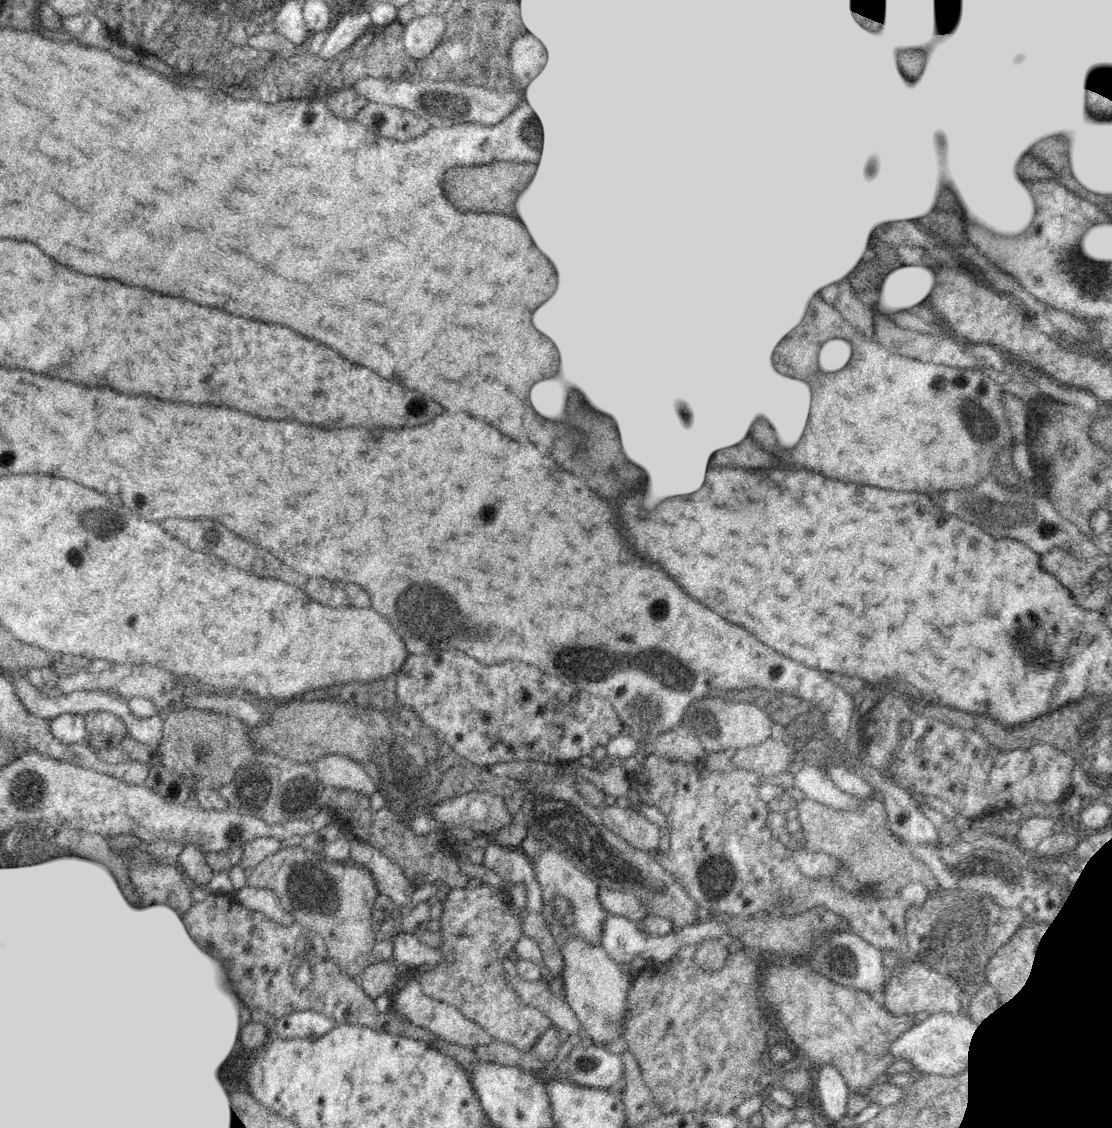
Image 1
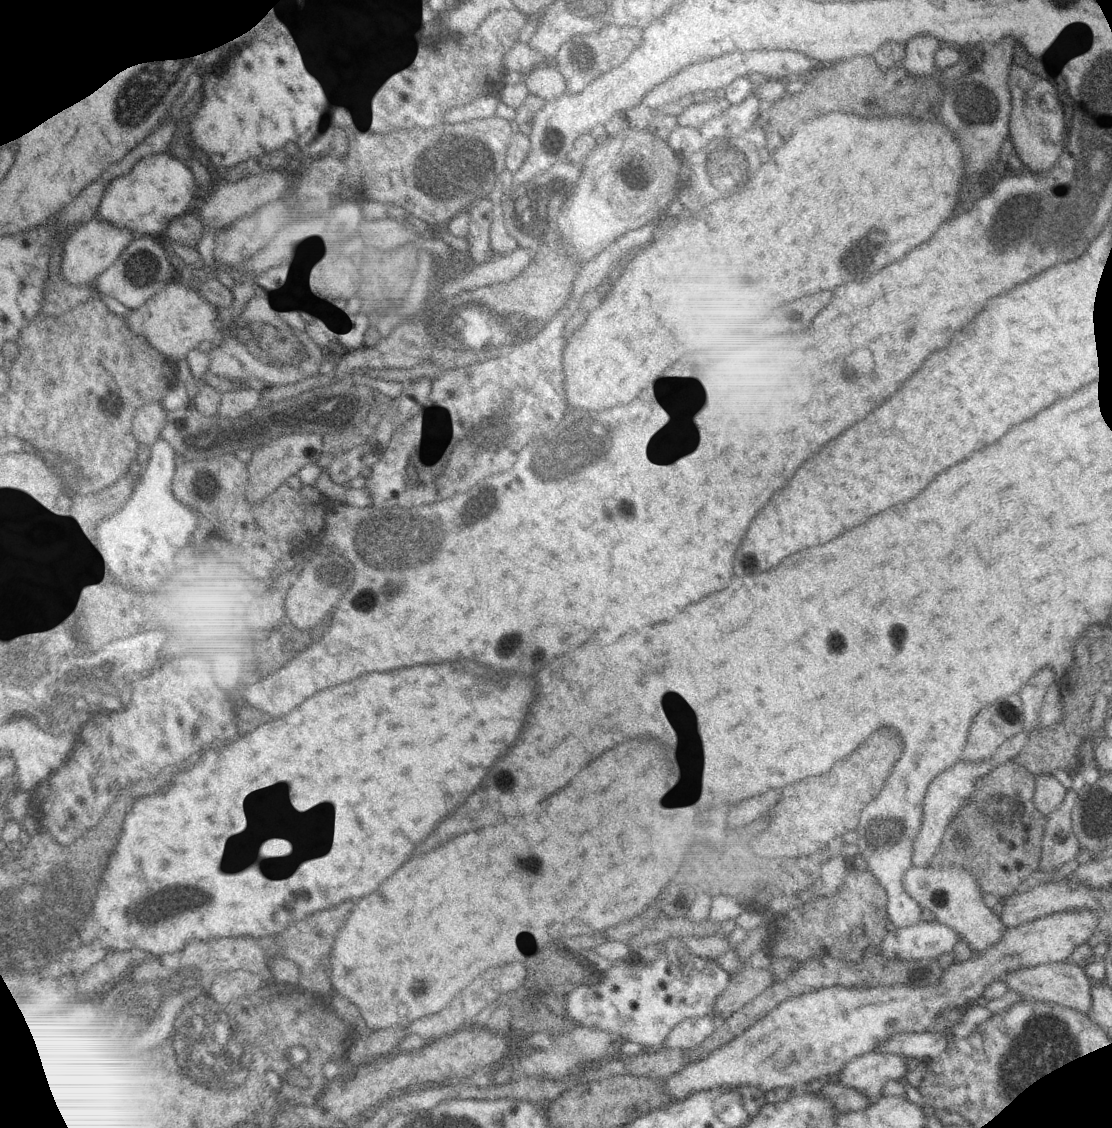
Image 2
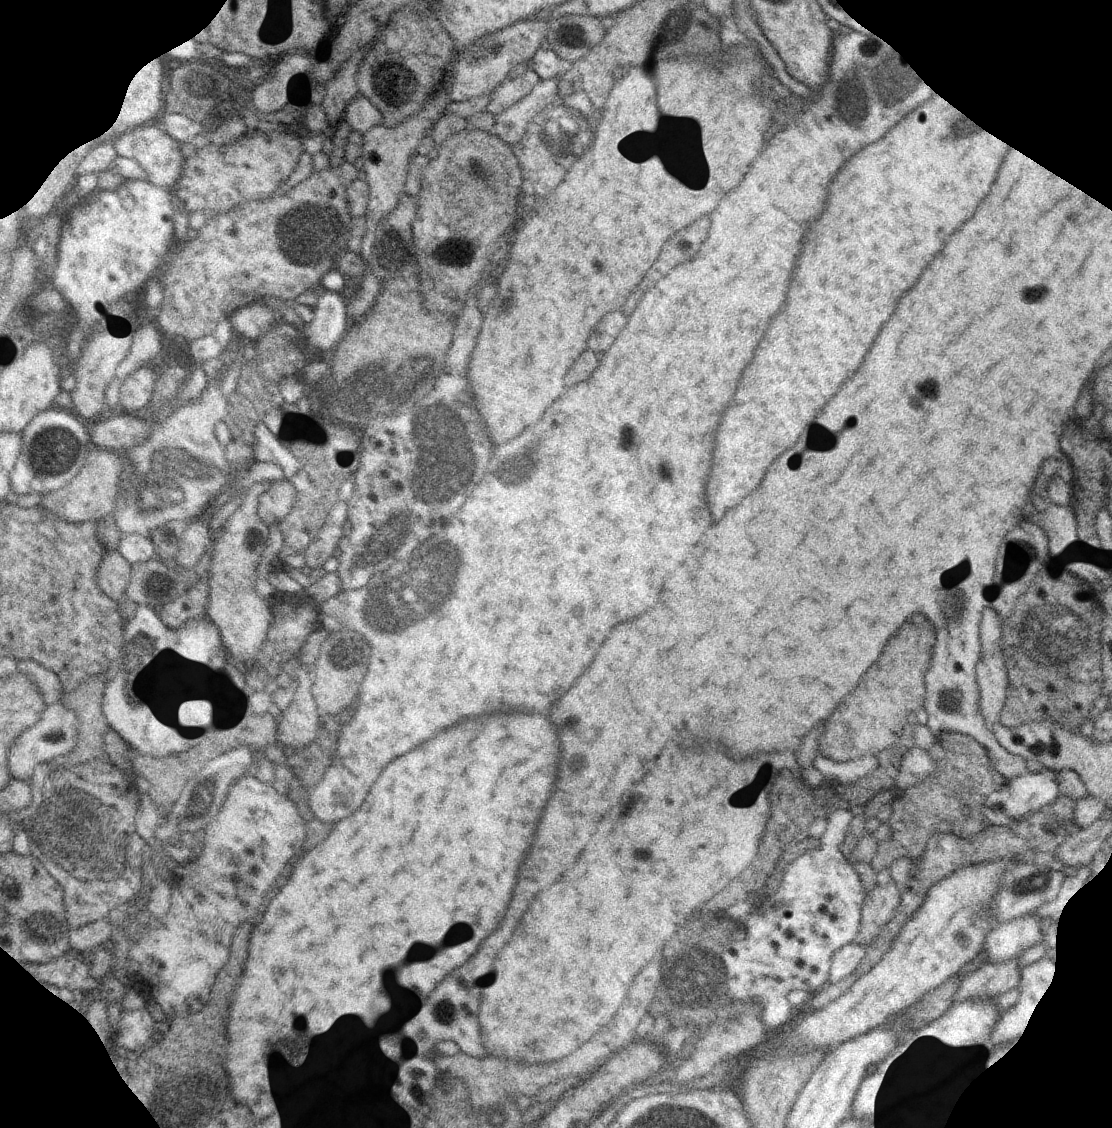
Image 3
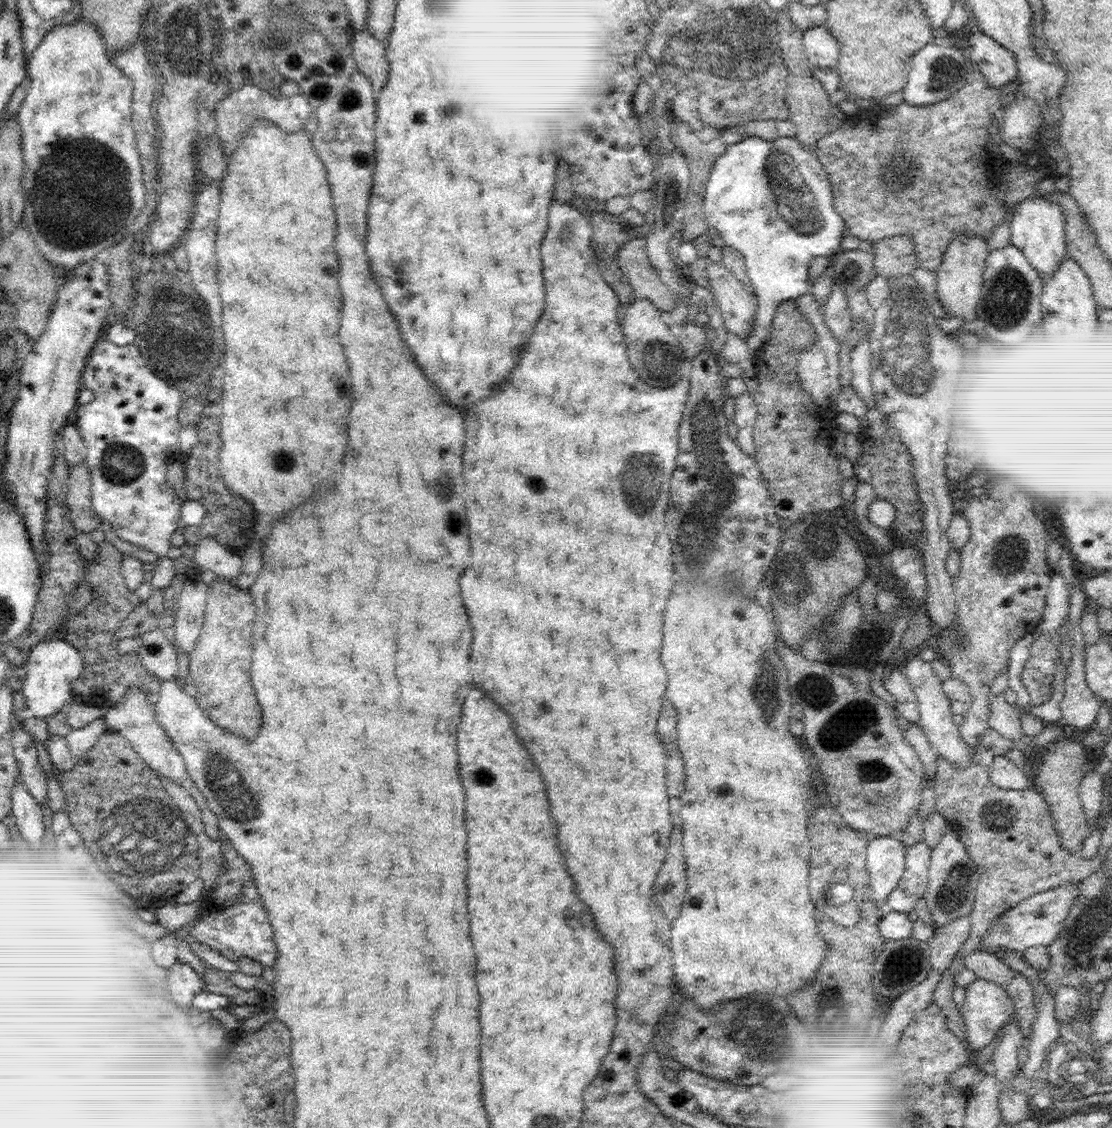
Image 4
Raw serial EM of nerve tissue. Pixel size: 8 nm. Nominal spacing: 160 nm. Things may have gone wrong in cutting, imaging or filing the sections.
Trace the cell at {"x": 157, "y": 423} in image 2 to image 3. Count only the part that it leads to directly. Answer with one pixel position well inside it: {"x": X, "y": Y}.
{"x": 113, "y": 576}

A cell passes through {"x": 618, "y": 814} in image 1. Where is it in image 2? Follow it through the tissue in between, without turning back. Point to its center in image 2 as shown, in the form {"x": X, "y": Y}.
{"x": 272, "y": 463}

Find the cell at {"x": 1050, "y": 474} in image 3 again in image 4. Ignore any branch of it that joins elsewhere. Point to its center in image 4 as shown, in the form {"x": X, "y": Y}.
{"x": 233, "y": 921}

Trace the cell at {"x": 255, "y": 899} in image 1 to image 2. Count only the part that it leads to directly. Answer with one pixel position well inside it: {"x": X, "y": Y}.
{"x": 483, "y": 106}

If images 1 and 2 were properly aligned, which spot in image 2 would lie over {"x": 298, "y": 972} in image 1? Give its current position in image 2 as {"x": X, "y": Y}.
{"x": 405, "y": 105}

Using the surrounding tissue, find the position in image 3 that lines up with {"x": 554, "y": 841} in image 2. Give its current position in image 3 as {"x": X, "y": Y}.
{"x": 656, "y": 823}

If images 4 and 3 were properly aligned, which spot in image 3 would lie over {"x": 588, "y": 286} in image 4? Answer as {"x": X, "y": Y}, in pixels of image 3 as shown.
{"x": 347, "y": 750}

